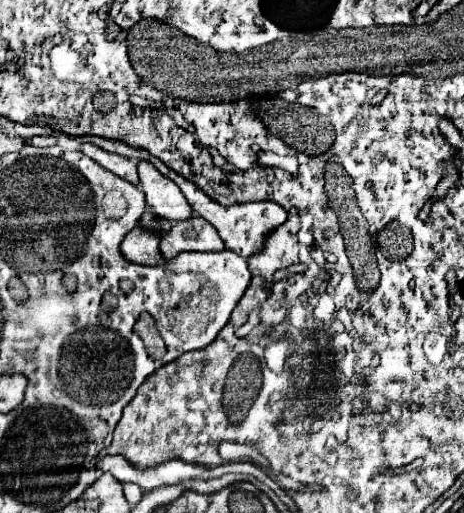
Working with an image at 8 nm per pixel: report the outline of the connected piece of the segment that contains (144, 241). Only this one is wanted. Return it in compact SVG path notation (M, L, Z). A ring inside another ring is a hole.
M135 227L121 243L121 251L129 261L135 261L135 263L145 263L145 265L161 263L159 241L161 241L161 235L145 235L139 227Z

